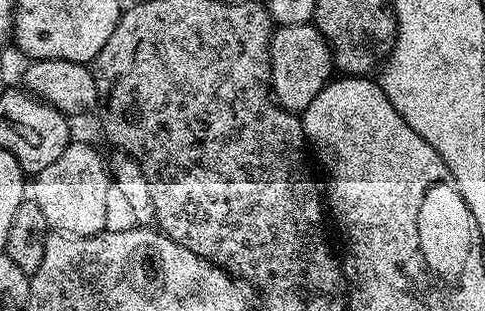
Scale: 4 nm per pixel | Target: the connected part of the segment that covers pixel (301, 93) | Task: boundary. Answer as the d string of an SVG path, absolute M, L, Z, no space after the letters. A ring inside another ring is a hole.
M314 24L306 26L280 26L271 36L271 88L279 105L292 112L302 112L321 92L321 88L332 81L333 59L331 45L325 40L325 36Z

